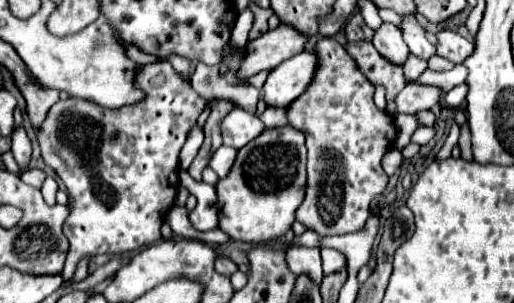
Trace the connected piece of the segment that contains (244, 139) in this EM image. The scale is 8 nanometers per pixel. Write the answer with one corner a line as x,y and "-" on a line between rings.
235,106
225,116
225,120
221,124
223,144
233,146
237,150
243,148
247,142
251,142
251,138
257,138
263,130
265,130
263,122
255,114
247,112
247,110
239,108
239,106

